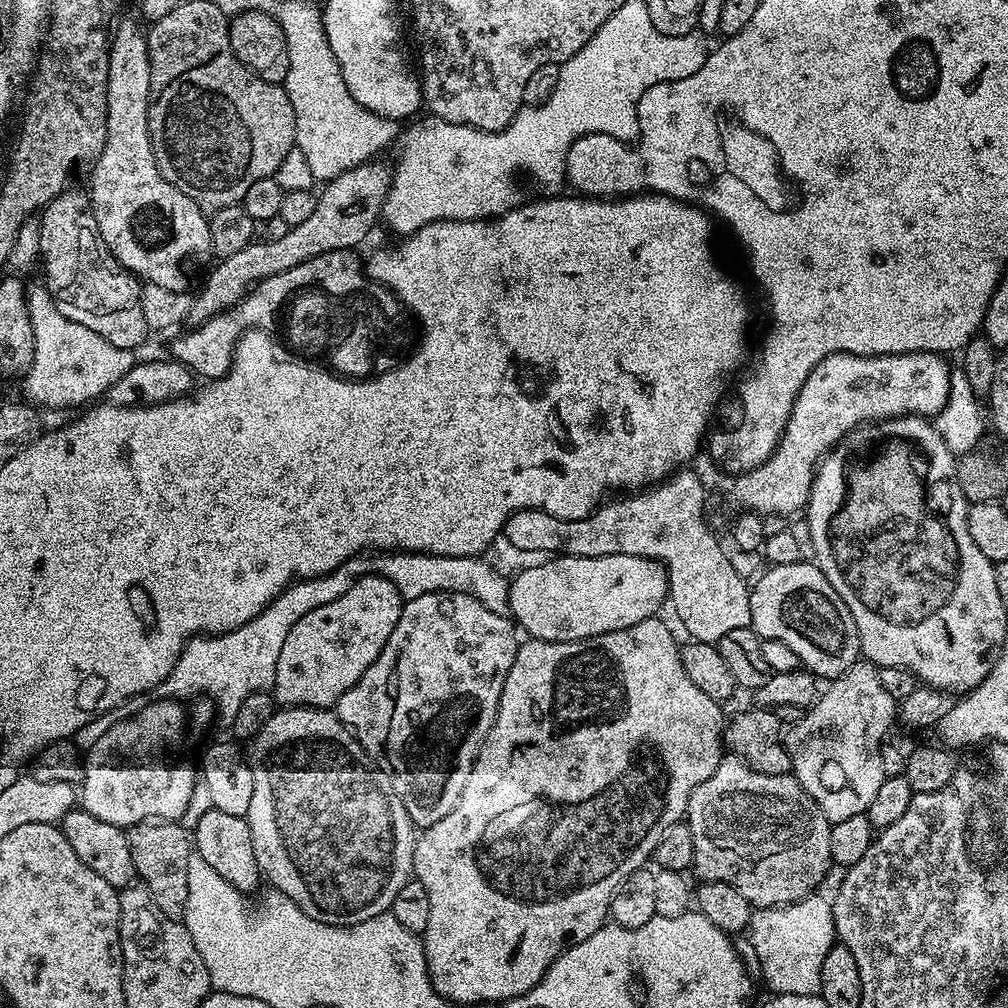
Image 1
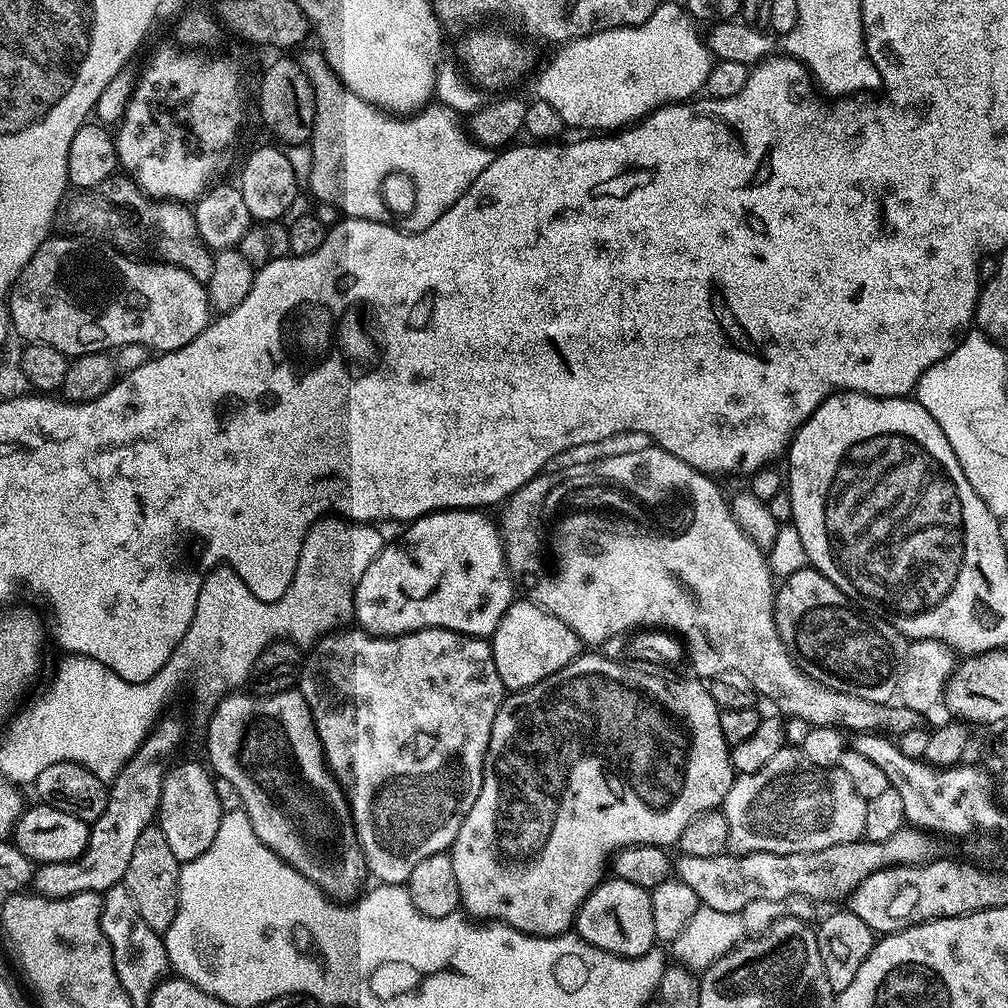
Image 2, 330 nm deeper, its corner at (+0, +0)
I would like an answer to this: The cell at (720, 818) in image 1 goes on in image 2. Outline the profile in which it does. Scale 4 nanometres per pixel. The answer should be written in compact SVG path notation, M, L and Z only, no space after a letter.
M782 747L762 770L733 779L722 805L730 825L728 852L738 856L751 852L798 854L854 842L866 830L867 805L839 766L814 766L799 747Z

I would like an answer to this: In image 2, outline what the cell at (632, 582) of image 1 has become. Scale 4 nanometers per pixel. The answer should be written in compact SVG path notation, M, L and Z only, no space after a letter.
M528 598L513 599L492 633L490 643L494 666L498 666L498 678L502 678L509 693L521 692L523 688L550 678L550 674L562 670L582 652L581 642L574 632L558 618L554 618L554 614L539 604L533 604Z

